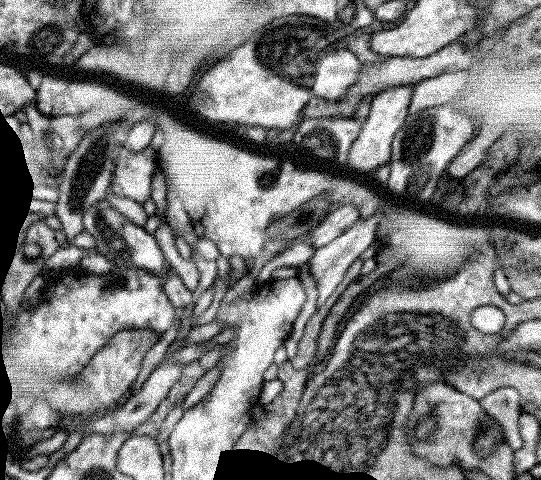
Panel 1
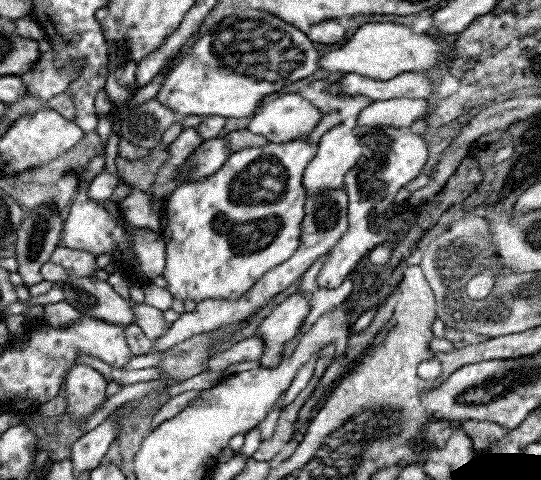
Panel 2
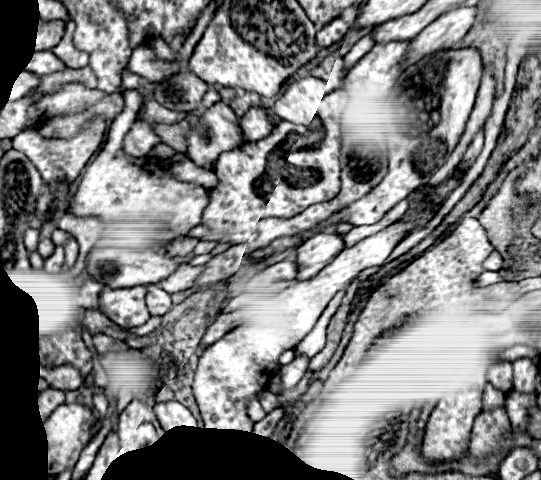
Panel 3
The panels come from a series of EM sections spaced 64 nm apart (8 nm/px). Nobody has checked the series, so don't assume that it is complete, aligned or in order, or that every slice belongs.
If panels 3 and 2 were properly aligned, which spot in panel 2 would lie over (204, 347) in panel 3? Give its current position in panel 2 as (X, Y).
(161, 420)

